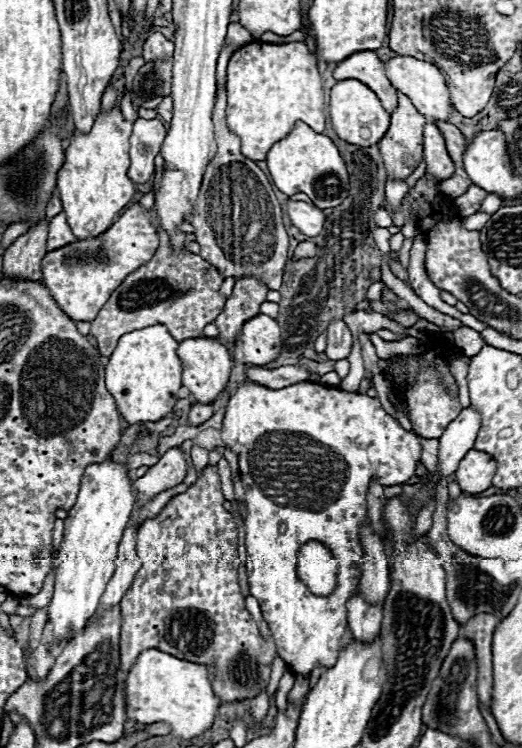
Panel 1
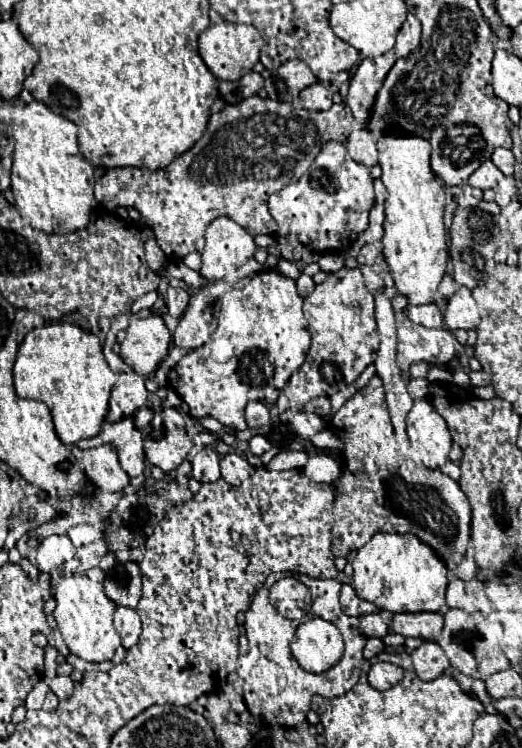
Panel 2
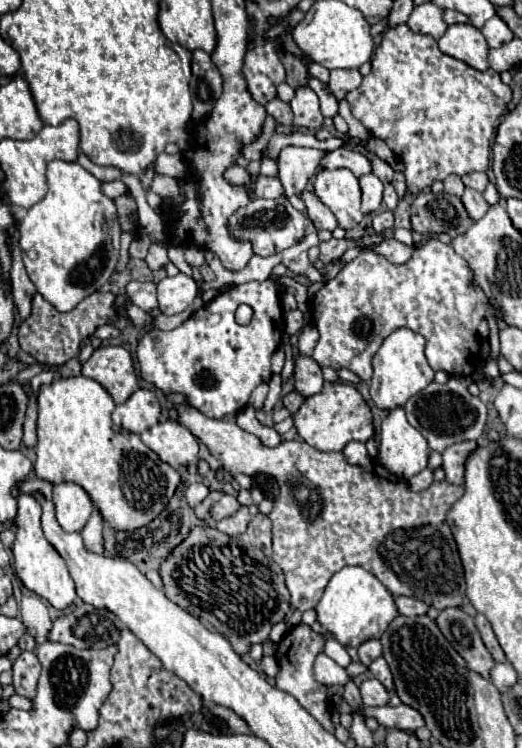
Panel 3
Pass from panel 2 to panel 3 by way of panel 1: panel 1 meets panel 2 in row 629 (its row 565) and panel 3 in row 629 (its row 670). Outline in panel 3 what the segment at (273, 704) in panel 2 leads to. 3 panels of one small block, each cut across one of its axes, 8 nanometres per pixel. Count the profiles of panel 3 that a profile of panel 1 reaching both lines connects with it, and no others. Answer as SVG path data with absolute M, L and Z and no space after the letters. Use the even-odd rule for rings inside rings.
M298 624L290 632L286 632L286 636L282 638L282 642L276 648L276 660L278 660L278 666L280 666L280 672L276 676L276 686L280 690L284 690L286 694L294 696L300 702L300 706L306 712L310 712L326 732L334 732L334 724L332 724L332 720L328 716L330 702L328 702L328 696L326 696L326 686L318 684L314 680L314 670L312 670L314 658L322 652L324 640L328 636L330 634L316 634L310 626L304 626L304 624Z

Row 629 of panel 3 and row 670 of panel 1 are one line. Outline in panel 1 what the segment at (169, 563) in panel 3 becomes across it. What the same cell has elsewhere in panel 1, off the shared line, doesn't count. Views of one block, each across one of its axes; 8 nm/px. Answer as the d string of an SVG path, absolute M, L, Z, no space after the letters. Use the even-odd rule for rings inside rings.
M204 466L196 482L184 492L166 502L158 516L148 518L138 528L138 556L142 568L136 572L130 590L124 594L120 608L124 616L120 632L120 660L128 670L140 652L158 648L176 658L204 664L212 676L212 688L220 704L234 700L256 698L270 680L272 660L278 656L272 638L264 638L244 606L244 596L238 584L238 526L230 512L224 510L220 476L216 466Z

